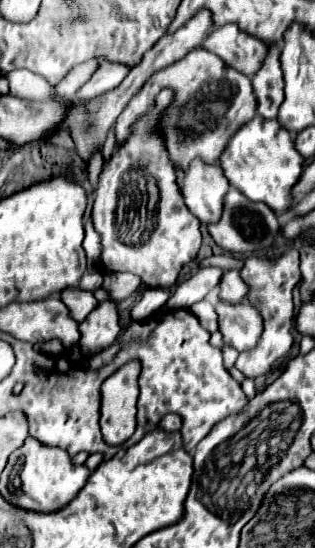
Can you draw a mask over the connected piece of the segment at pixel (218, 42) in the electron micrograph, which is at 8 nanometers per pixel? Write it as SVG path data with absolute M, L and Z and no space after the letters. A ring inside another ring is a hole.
M236 25L214 29L202 43L202 49L218 55L226 65L252 77L266 55L266 43L240 31Z

